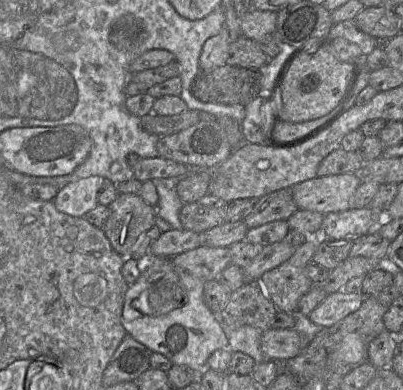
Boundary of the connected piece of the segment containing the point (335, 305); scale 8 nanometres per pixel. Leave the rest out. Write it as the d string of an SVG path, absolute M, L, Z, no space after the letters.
M345 291L329 293L308 317L316 325L330 327L357 311L364 299L363 293L347 293Z

